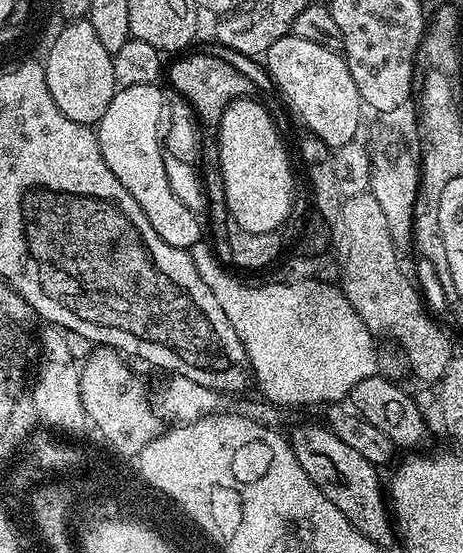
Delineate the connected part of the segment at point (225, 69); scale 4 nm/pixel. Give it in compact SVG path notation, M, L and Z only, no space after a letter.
M186 52L178 56L173 66L168 66L167 81L173 84L173 89L182 97L184 104L193 110L194 117L197 118L202 130L210 129L209 134L204 134L203 148L201 151L201 160L199 168L201 171L201 180L205 186L205 199L207 202L207 221L213 224L212 244L215 246L215 252L218 258L224 259L229 254L229 245L227 243L227 219L229 208L225 198L225 188L223 187L223 171L221 170L221 160L217 150L216 131L221 127L223 111L233 101L238 101L240 97L253 97L256 94L257 85L241 69L236 69L229 61L224 61L221 57L216 57L213 53L193 53Z

